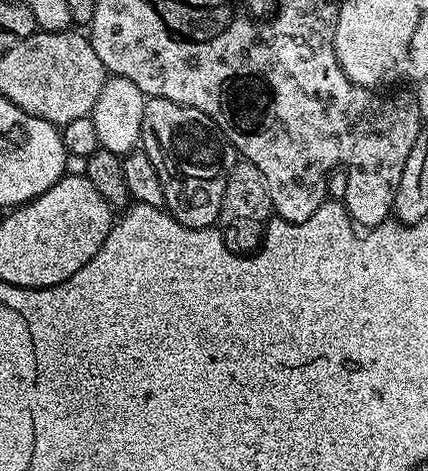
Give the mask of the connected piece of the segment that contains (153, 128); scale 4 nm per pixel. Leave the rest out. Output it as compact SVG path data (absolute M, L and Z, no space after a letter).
M153 96L144 101L140 144L142 151L157 171L164 195L163 207L166 211L187 228L213 227L220 219L222 194L228 177L226 163L224 164L226 141L216 129L216 123L206 114L202 114L202 110L194 110L190 106L182 106L178 102L170 102L166 98Z

